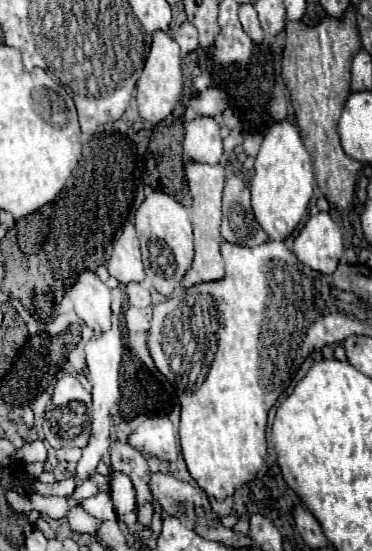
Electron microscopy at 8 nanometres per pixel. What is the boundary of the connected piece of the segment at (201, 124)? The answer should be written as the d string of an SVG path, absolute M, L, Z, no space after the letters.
M200 115L184 125L184 153L188 159L198 161L198 163L210 163L216 165L220 163L220 157L224 153L222 145L222 135L220 135L220 125L216 123L214 117Z

